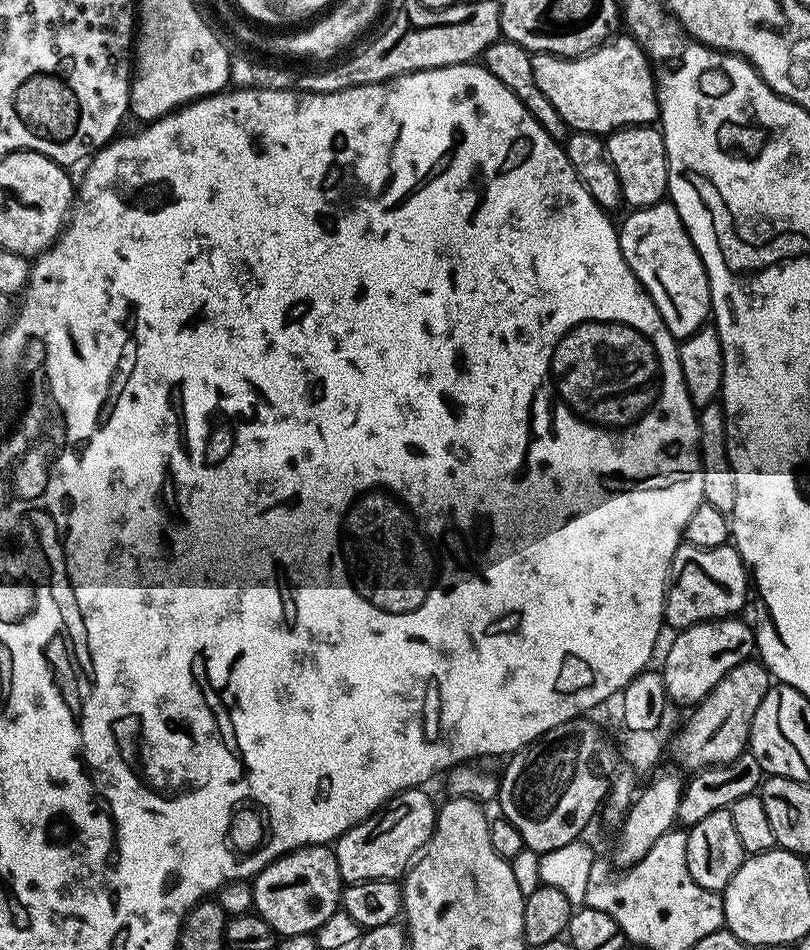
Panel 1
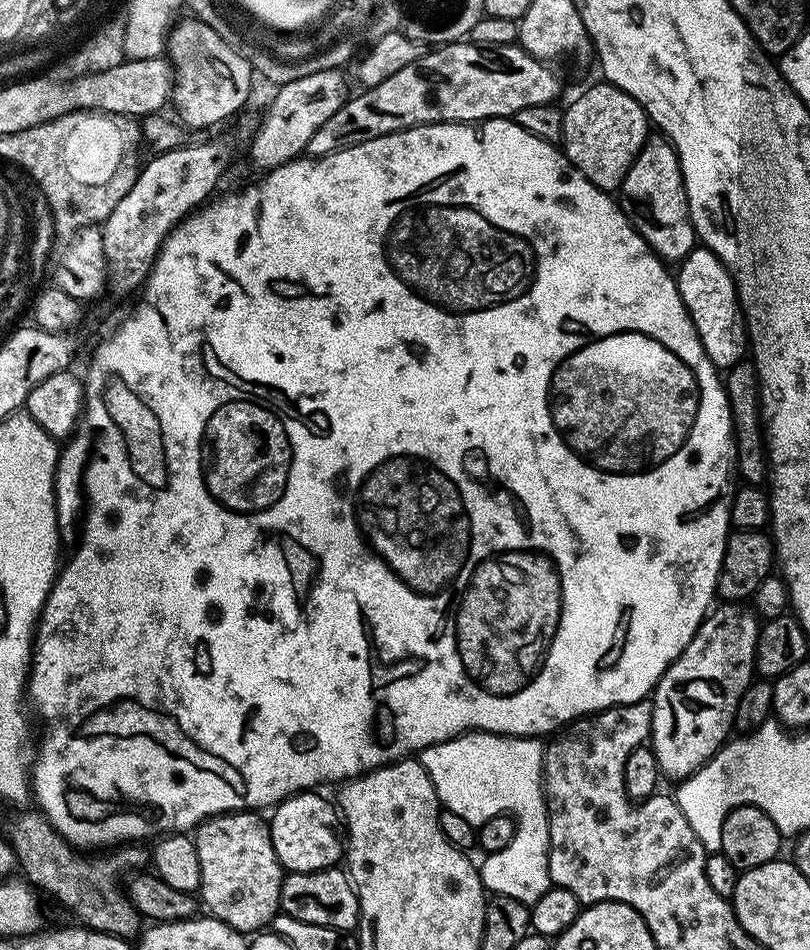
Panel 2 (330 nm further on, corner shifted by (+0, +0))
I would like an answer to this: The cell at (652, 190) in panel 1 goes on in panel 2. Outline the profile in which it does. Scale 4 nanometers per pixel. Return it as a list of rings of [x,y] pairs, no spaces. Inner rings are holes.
[[[599,83],[563,109],[562,151],[595,188],[616,190],[650,135],[650,121],[643,106],[630,94],[610,83]]]

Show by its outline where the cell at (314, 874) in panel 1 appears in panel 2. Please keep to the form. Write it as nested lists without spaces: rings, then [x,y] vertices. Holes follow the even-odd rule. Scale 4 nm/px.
[[[256,810],[210,816],[194,832],[198,850],[198,866],[202,866],[199,899],[203,907],[205,904],[209,908],[205,909],[215,919],[223,920],[241,934],[255,934],[271,925],[274,917],[280,912],[280,891],[286,875],[283,866],[278,862],[278,854],[274,854],[269,821],[260,820],[260,816],[261,813]]]

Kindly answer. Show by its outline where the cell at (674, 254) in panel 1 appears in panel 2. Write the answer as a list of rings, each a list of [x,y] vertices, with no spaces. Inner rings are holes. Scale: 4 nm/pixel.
[[[663,134],[649,135],[618,189],[620,209],[628,215],[636,232],[648,247],[665,262],[679,262],[697,247],[696,227],[688,213],[684,175],[674,146]],[[620,195],[620,196],[619,196]]]

